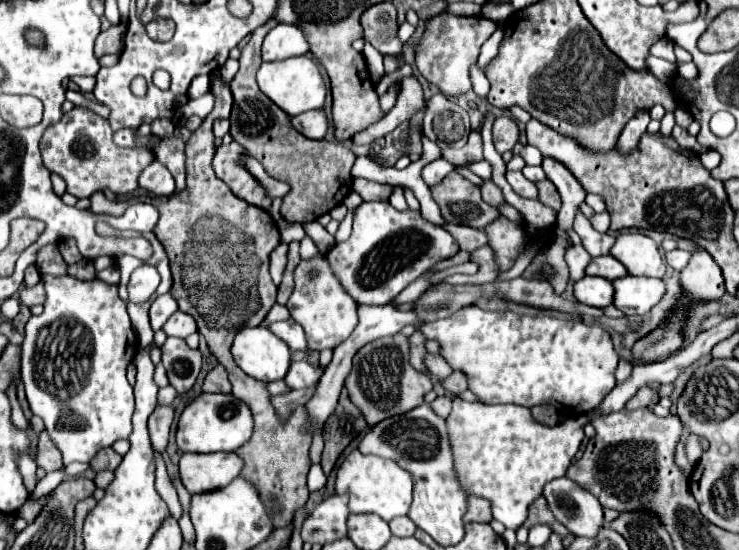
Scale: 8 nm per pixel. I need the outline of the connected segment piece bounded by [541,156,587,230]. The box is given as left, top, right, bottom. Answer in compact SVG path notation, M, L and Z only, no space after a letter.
M545 156L541 168L545 170L547 178L557 186L557 190L563 198L563 206L561 206L559 216L557 216L557 228L569 230L573 226L575 212L577 212L579 204L585 200L587 192L583 190L579 180L571 174L571 170L567 170L567 166L561 164L559 160Z

